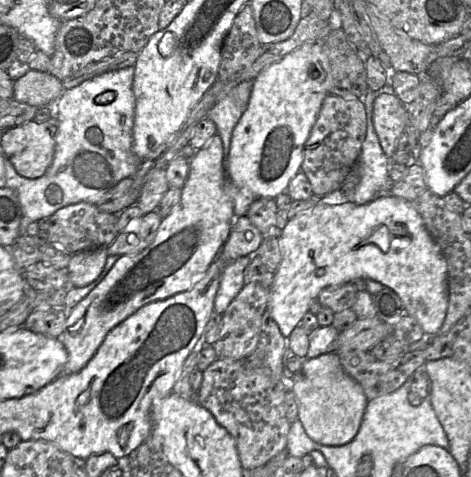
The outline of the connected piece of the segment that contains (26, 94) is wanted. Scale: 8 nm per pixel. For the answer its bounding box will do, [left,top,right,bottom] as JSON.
[13,69,63,108]

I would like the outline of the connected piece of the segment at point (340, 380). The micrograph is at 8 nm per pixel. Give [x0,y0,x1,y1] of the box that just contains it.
[290,352,368,446]

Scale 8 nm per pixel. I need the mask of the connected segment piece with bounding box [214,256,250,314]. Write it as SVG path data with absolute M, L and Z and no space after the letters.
M244 256L228 263L223 268L214 300L215 311L223 314L233 298L245 285L244 272L249 262L250 256Z

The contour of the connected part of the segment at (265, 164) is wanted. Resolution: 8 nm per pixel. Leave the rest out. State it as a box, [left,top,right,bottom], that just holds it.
[228,42,332,198]

